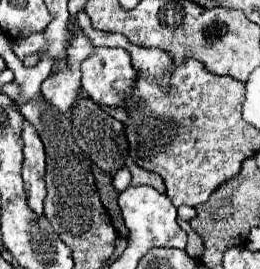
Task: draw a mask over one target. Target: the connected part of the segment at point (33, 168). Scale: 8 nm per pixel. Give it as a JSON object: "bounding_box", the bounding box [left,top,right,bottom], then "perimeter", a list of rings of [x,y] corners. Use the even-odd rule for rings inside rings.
{"bounding_box":[22,121,46,215],"perimeter":[[[24,121],[24,167],[22,167],[22,177],[24,177],[24,187],[28,193],[28,205],[32,211],[42,215],[42,205],[46,197],[46,183],[44,183],[44,145],[36,133],[36,129]]]}

